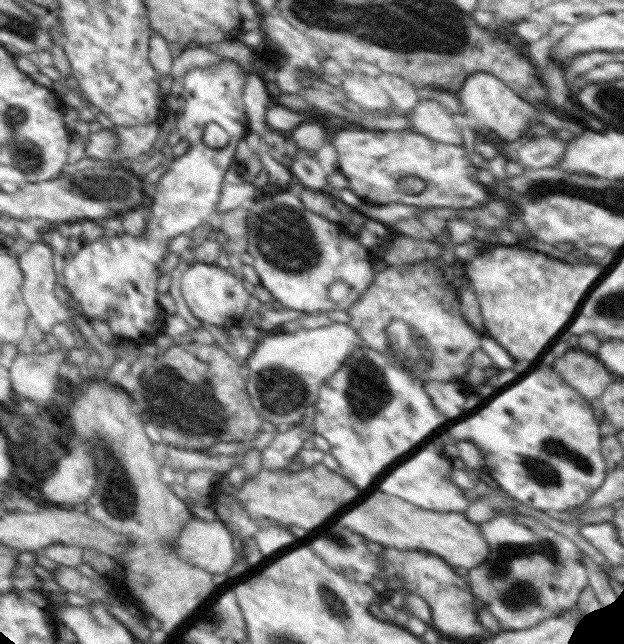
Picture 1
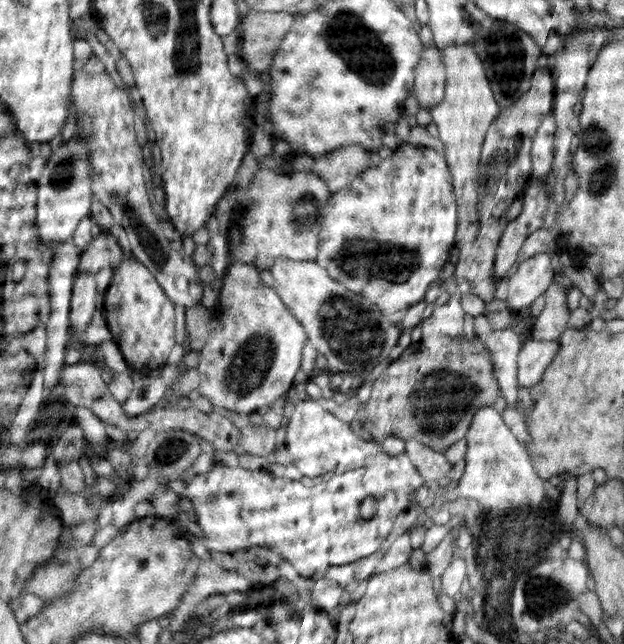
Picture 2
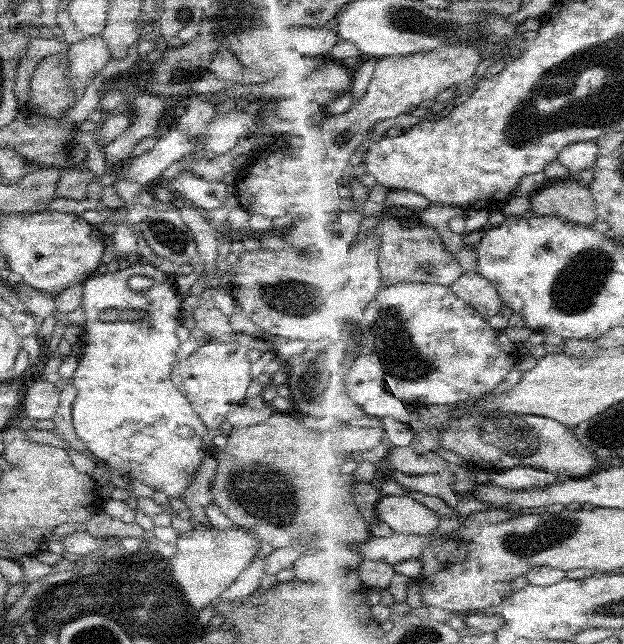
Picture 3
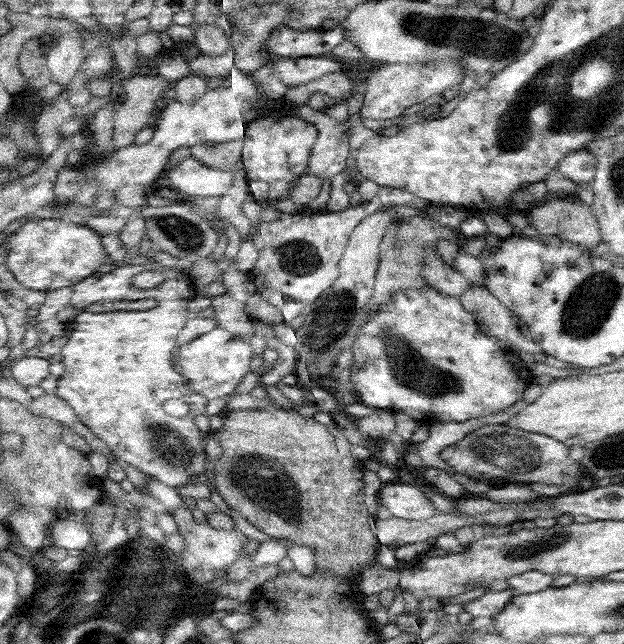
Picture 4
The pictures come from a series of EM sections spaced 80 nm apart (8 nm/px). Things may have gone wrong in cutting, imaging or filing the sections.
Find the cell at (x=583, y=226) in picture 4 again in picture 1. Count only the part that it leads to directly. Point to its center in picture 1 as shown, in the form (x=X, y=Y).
(x=583, y=372)

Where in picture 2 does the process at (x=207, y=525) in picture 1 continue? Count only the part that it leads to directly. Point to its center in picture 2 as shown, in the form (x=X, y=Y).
(x=553, y=323)

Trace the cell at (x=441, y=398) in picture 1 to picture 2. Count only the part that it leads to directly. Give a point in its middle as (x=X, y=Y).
(x=338, y=167)

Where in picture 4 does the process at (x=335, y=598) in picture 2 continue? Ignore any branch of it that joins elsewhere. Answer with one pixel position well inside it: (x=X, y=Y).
(x=30, y=371)

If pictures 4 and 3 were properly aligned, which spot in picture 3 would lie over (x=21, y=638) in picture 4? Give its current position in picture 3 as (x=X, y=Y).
(x=16, y=638)

